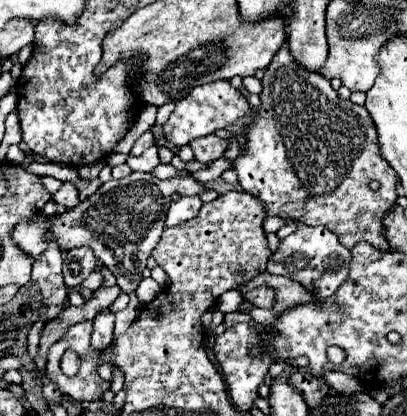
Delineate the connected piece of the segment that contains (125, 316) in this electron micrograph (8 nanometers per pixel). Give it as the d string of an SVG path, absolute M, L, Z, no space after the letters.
M135 292L129 294L129 300L130 302L126 310L115 313L115 330L113 342L109 348L103 351L103 354L105 355L109 355L112 352L117 336L124 334L138 315L137 311L140 308L140 302Z

